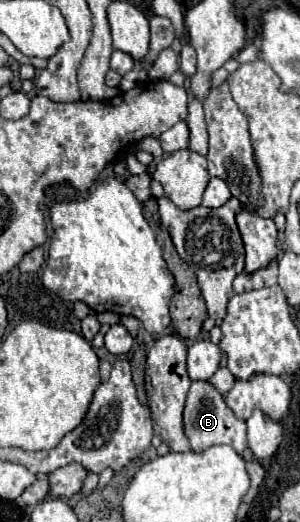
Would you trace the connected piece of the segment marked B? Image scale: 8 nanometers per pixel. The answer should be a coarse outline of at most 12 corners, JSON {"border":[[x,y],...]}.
{"border":[[192,381],[184,433],[192,451],[246,449],[246,421],[210,381]]}

